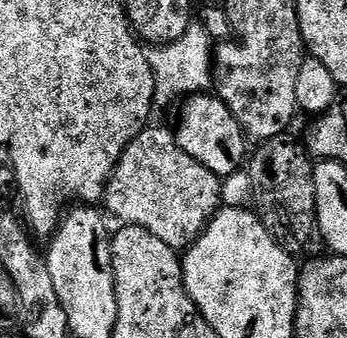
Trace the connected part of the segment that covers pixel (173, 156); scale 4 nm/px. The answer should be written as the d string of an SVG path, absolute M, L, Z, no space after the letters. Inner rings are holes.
M150 124L127 144L109 178L103 206L118 218L118 223L147 228L151 236L159 236L163 244L181 252L192 246L213 215L222 209L221 186L222 179L215 172L203 168L201 162L179 148L177 135L170 127L168 130Z

